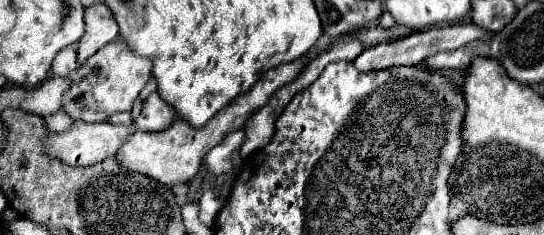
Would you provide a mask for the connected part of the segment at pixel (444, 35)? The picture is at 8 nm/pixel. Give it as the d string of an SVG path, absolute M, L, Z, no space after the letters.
M452 24L452 26L442 26L442 28L430 28L430 30L422 30L422 32L412 32L410 36L404 36L404 38L398 38L392 42L382 42L374 48L366 48L354 60L354 66L360 72L382 70L382 68L392 68L392 66L418 66L420 62L426 60L426 56L434 56L436 52L454 50L454 48L460 48L474 40L490 40L490 38L494 38L494 34L478 28L476 24Z

